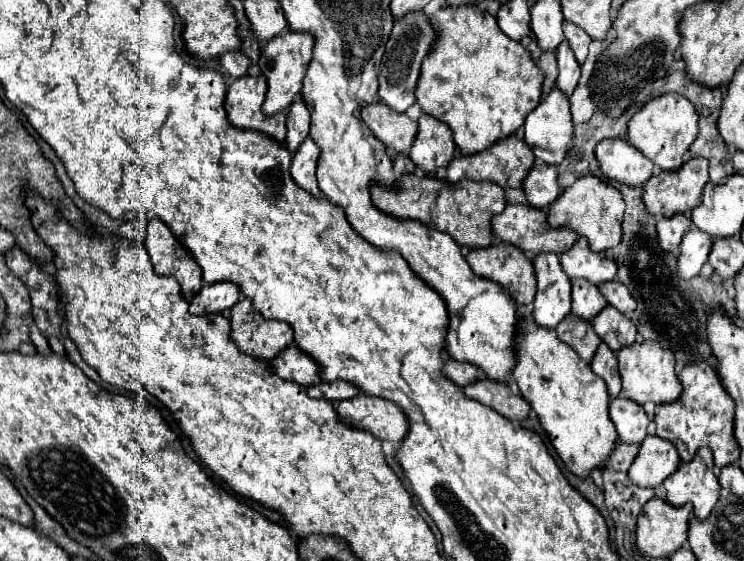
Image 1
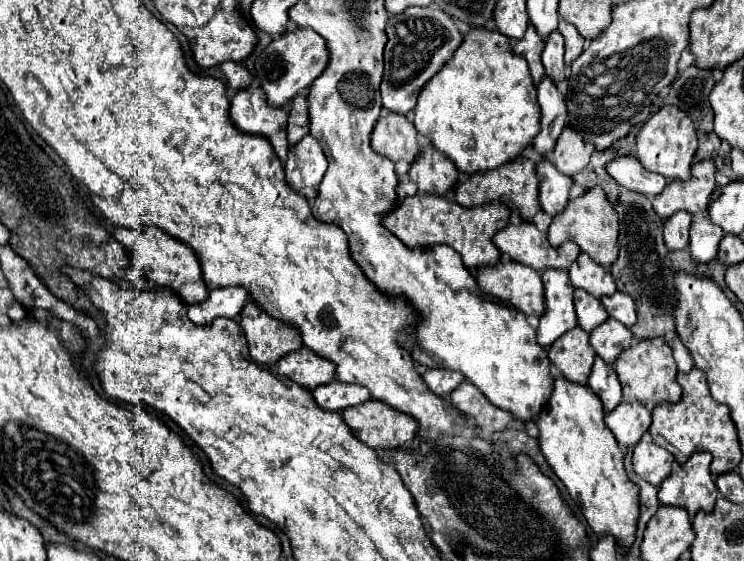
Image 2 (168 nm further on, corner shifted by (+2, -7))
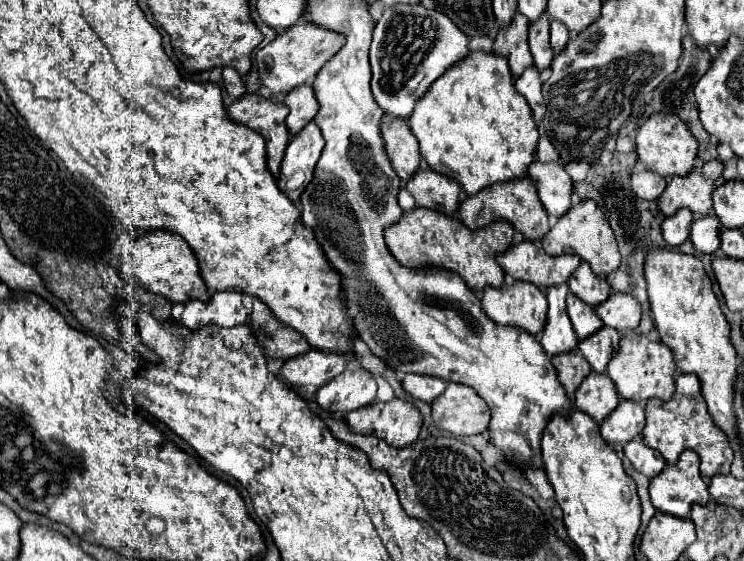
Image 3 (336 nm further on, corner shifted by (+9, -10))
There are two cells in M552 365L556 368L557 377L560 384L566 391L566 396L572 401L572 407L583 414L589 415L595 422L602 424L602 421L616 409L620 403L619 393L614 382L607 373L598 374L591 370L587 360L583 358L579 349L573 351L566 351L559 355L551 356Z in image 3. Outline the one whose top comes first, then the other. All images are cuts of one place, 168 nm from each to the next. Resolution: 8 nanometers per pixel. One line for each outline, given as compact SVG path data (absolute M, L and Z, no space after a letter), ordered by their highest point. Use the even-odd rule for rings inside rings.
M577 348L573 351L553 355L551 360L552 365L556 368L560 384L566 391L566 396L569 396L569 400L574 401L575 391L591 372L590 365Z
M591 370L573 395L572 407L589 415L595 422L602 421L620 403L619 393L607 373L598 374Z

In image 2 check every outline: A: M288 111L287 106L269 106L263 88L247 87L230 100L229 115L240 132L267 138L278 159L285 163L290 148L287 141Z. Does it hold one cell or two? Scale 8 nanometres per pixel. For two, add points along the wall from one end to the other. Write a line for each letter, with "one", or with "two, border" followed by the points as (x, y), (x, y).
A: one

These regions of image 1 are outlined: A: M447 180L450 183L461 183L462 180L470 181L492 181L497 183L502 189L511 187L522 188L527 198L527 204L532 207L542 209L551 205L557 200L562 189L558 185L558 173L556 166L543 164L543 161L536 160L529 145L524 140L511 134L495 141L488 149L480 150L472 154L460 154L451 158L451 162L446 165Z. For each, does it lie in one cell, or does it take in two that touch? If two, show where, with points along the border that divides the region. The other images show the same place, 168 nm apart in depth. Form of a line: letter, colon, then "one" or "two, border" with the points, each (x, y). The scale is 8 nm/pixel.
A: two, border (535, 159), (522, 178), (522, 187)

